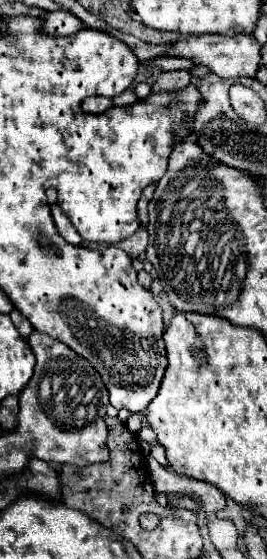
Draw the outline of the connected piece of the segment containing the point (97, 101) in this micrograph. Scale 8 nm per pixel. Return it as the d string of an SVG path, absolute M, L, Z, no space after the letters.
M93 96L93 98L85 98L83 100L83 112L91 112L91 114L105 112L111 106L113 106L111 98L103 98L103 96Z

